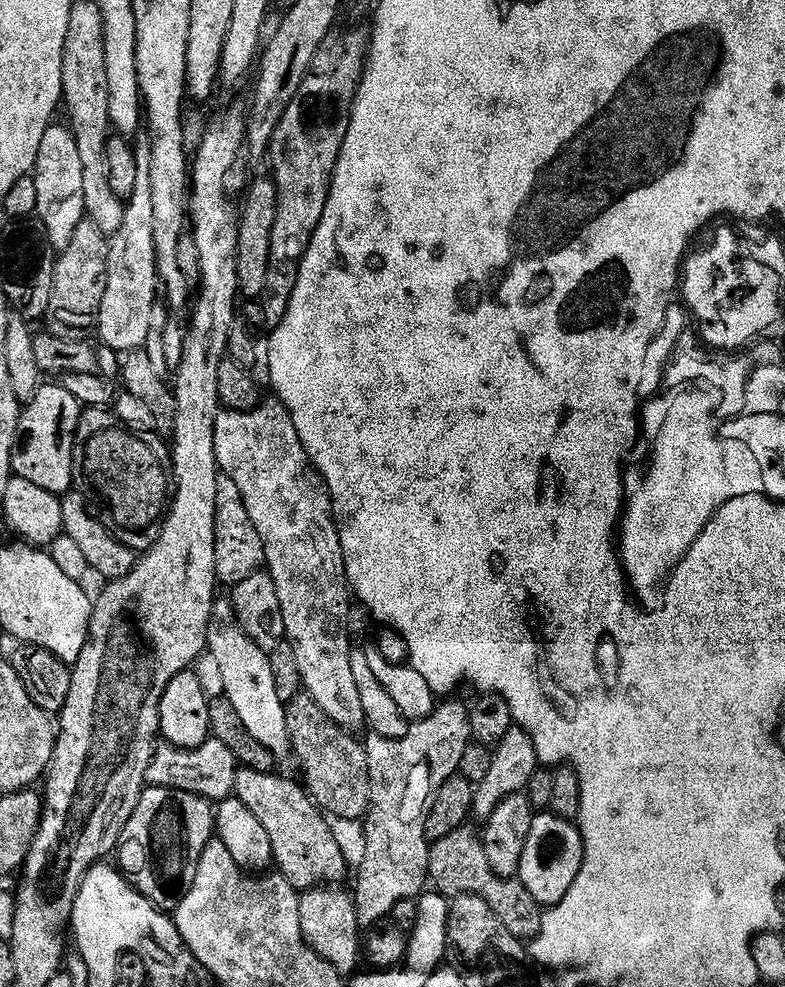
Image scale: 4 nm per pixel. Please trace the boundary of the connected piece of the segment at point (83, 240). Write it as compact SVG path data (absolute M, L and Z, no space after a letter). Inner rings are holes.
M85 218L74 230L74 236L65 248L59 249L55 257L56 265L52 271L52 289L47 319L61 324L64 328L80 328L91 321L100 311L102 294L106 292L106 262L110 240L94 226L94 222Z

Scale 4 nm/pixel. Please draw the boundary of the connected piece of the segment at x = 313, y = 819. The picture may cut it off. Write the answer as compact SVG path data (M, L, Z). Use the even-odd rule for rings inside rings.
M241 767L235 773L234 796L248 807L250 814L254 814L254 818L258 818L266 829L272 859L279 875L285 876L297 890L339 881L336 879L344 872L344 852L328 825L329 817L308 795L303 783L296 781L295 784L284 776L276 775L275 771L255 772L253 768Z

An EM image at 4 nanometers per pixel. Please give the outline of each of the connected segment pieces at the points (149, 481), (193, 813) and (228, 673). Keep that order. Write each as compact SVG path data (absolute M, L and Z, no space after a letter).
M85 407L80 414L72 447L73 477L79 483L81 480L85 484L83 487L108 507L111 523L117 529L129 528L132 532L148 528L152 523L155 525L161 519L170 496L170 472L165 457L164 460L160 457L154 441L136 432L139 431L133 430L107 407Z
M147 788L139 793L134 807L119 829L120 845L116 848L120 855L118 868L133 888L137 888L151 904L164 910L169 907L168 903L173 903L172 887L176 879L184 871L189 871L201 850L213 839L214 808L208 800L186 789Z
M216 618L211 621L208 625L206 652L217 660L224 683L222 695L230 702L230 706L234 706L234 711L238 713L238 718L242 718L246 730L250 730L250 734L254 734L254 738L258 738L258 742L266 746L266 750L270 750L273 756L287 757L292 739L288 737L286 726L286 704L278 698L278 686L268 661L269 653L256 645L255 640L246 635L232 618Z

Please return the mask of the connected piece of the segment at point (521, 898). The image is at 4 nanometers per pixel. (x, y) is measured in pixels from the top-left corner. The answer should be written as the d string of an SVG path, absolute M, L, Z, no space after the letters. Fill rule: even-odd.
M456 826L431 841L428 850L428 876L436 879L435 887L441 893L452 894L457 890L473 892L486 902L486 906L490 906L490 910L494 910L494 914L498 914L500 921L513 934L521 938L527 937L527 932L533 931L534 921L538 916L537 897L532 896L520 879L507 880L507 875L493 869L486 858L481 837L462 827Z

